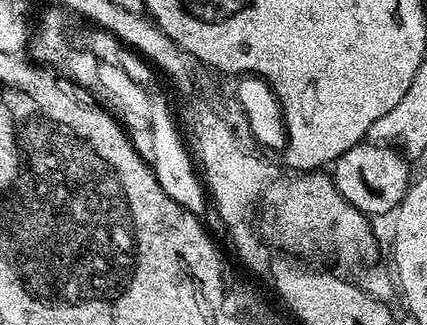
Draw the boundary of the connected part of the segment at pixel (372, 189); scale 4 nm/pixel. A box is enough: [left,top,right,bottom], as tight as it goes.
[330,140,409,216]

